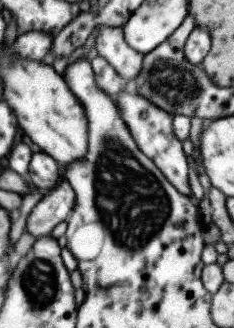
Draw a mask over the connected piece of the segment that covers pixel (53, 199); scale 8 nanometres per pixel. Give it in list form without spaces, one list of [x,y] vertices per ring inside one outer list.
[[[62,179],[54,189],[45,192],[27,217],[26,233],[40,239],[51,234],[62,223],[75,205],[75,193],[70,183]]]

